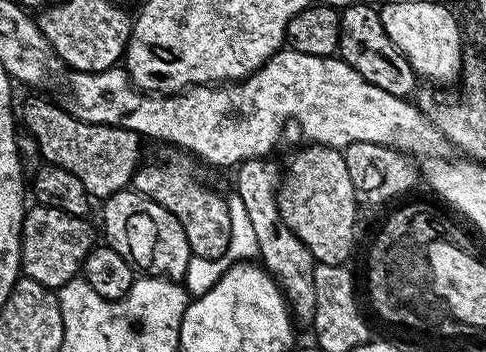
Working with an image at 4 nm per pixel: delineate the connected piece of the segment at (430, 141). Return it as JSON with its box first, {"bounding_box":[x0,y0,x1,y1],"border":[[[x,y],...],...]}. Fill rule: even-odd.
{"bounding_box":[67,49,453,168],"border":[[[280,49],[269,59],[259,70],[248,75],[246,79],[236,82],[226,82],[224,85],[190,85],[177,94],[158,95],[148,94],[144,91],[137,90],[133,85],[129,72],[120,66],[112,67],[106,71],[79,71],[70,74],[69,79],[69,103],[67,102],[67,110],[70,115],[74,115],[76,119],[81,119],[84,123],[98,123],[99,125],[107,125],[108,127],[122,127],[128,131],[134,131],[137,135],[149,139],[161,139],[162,144],[172,145],[180,150],[188,151],[190,155],[196,157],[202,164],[210,163],[213,167],[230,167],[236,168],[238,165],[251,160],[259,159],[270,154],[272,149],[281,139],[281,130],[284,129],[285,123],[291,118],[297,121],[298,125],[303,129],[303,135],[308,142],[327,145],[344,149],[349,144],[355,143],[371,143],[382,144],[385,147],[394,147],[397,151],[410,153],[412,156],[422,158],[448,158],[450,152],[453,151],[452,143],[446,138],[445,134],[422,113],[420,107],[414,102],[406,98],[397,98],[393,93],[384,92],[379,85],[374,85],[367,81],[365,77],[357,69],[352,69],[351,65],[347,65],[340,56],[314,57],[311,54],[299,53],[292,49]]]}

